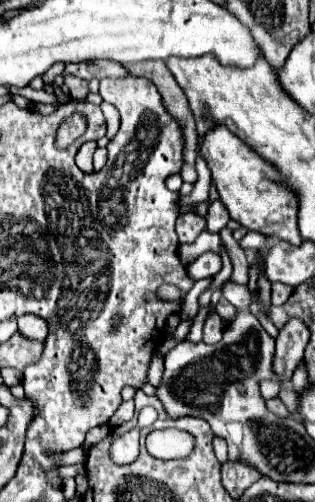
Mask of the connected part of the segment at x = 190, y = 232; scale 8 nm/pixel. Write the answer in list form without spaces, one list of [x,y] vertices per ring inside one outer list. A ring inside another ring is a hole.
[[[192,212],[182,214],[176,220],[176,234],[178,234],[180,244],[192,244],[204,228],[206,228],[206,222],[198,214],[192,214]]]

